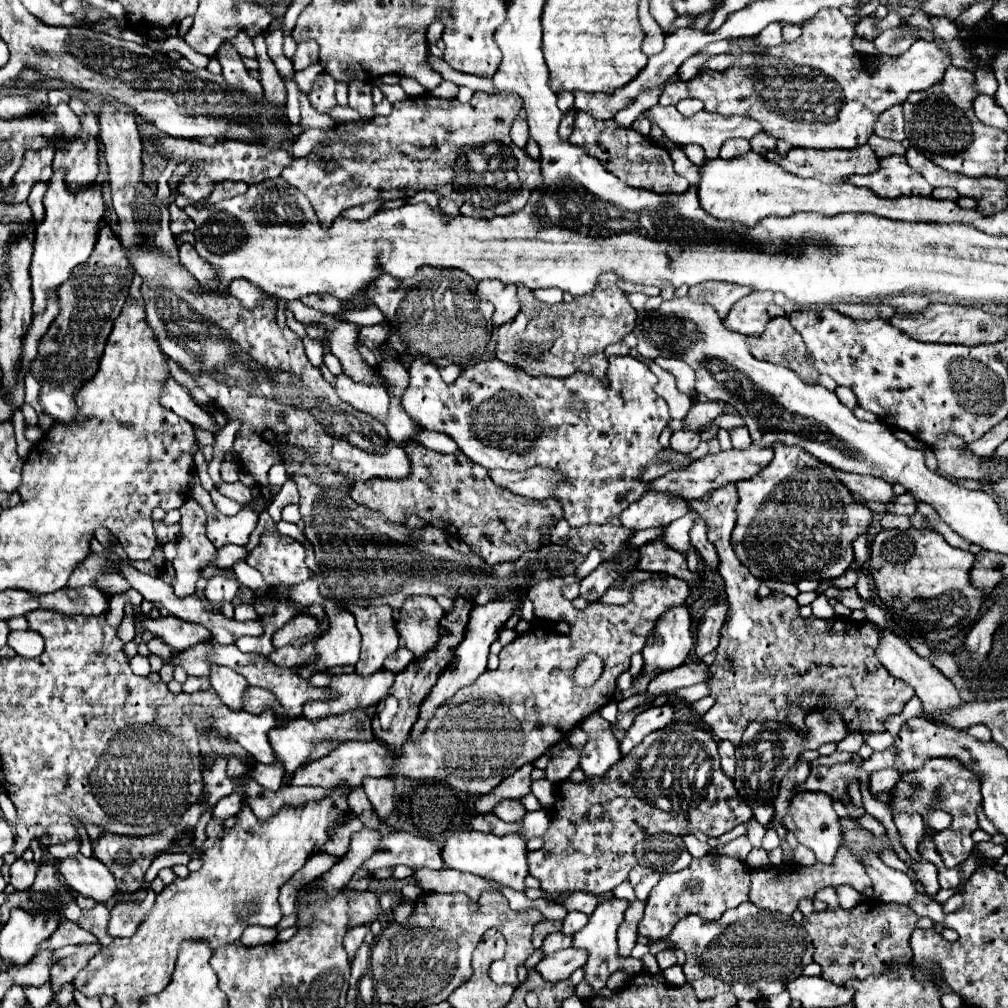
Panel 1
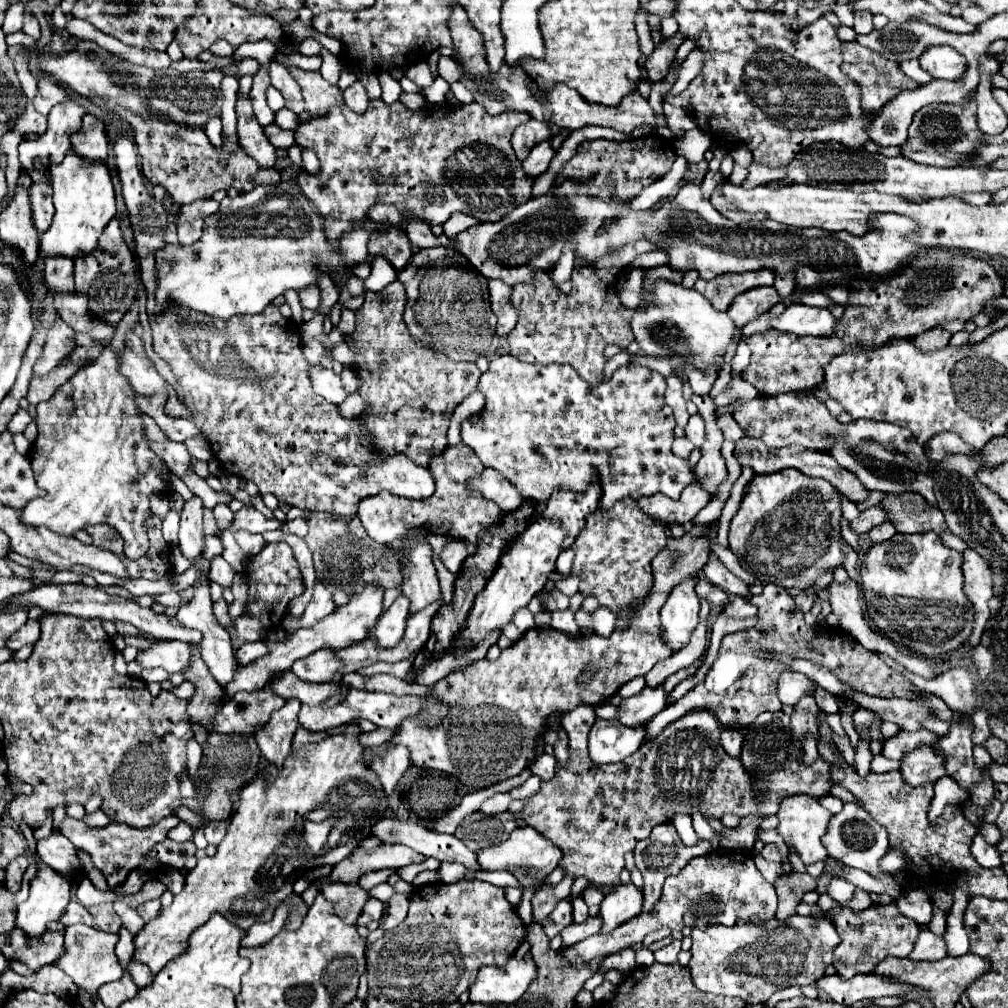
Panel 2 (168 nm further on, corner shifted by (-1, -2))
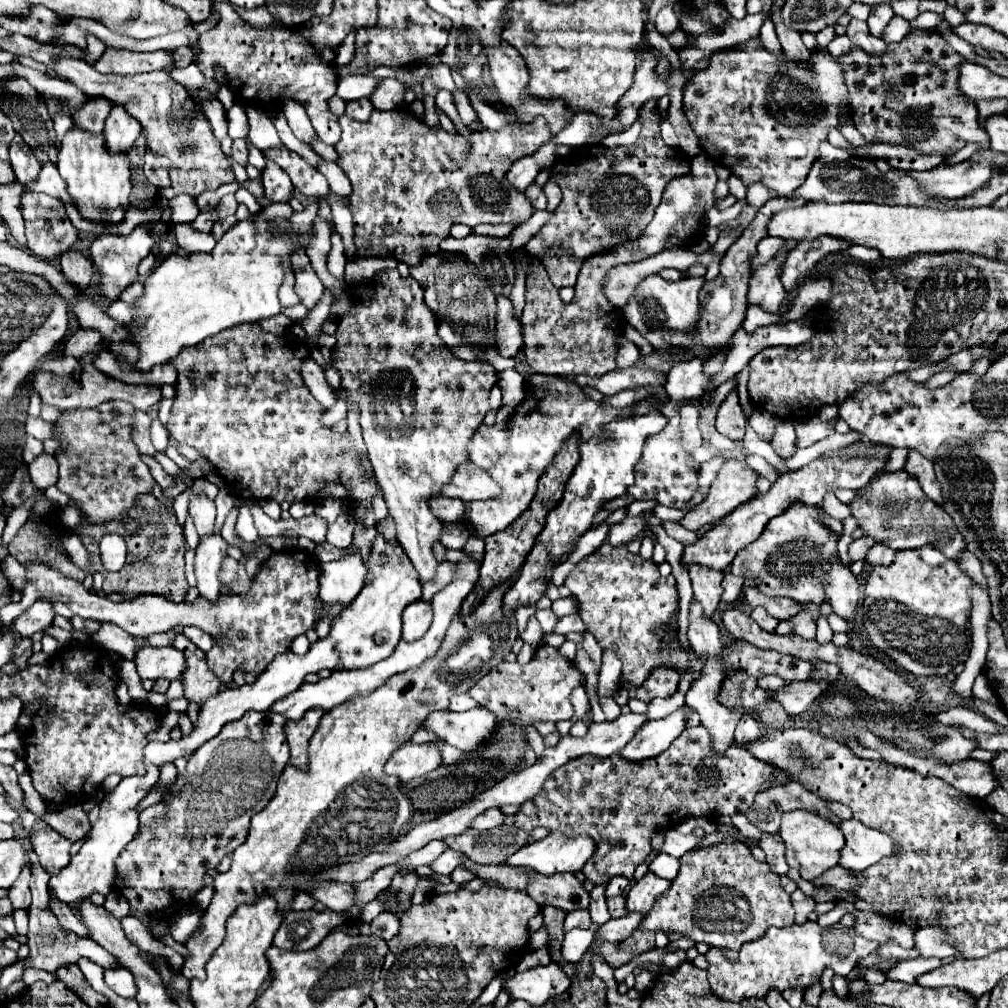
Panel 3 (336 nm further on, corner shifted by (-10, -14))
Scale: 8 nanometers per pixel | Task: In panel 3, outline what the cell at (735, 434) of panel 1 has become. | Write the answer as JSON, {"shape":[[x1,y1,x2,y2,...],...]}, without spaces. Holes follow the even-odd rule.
{"shape":[[736,386,730,390,726,400,718,408,716,416,716,430,730,440,742,440,746,432,746,418,738,404,738,390]]}

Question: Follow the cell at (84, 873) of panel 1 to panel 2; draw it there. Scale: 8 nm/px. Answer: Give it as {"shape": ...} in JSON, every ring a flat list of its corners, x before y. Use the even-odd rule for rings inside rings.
{"shape":[[51,834,47,840,37,842,37,854,47,866,69,878,73,876,73,870,79,868,77,850,63,834]]}

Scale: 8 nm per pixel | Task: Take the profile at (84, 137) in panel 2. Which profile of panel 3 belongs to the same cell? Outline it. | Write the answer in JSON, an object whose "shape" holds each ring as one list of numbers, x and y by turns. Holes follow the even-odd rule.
{"shape":[[114,106,110,116,106,118,106,126,104,126,108,152,110,154,128,152,140,134,142,134,142,124,138,120,134,120,126,112,124,106]]}

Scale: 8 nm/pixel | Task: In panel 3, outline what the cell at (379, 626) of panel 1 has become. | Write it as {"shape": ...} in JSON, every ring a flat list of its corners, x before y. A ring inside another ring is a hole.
{"shape":[[418,600,410,606,406,606,406,610,402,614,402,622,404,622,402,640,412,642,412,640,422,638,432,622,432,604]]}

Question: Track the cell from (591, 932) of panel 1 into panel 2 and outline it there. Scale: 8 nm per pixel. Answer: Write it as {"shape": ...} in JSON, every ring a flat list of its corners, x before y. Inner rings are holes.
{"shape":[[619,884,615,886,601,902,599,918,601,918,601,930,599,934,609,934,617,926,629,922,637,914,641,914,641,902,643,902,643,892,635,888,633,884]]}

